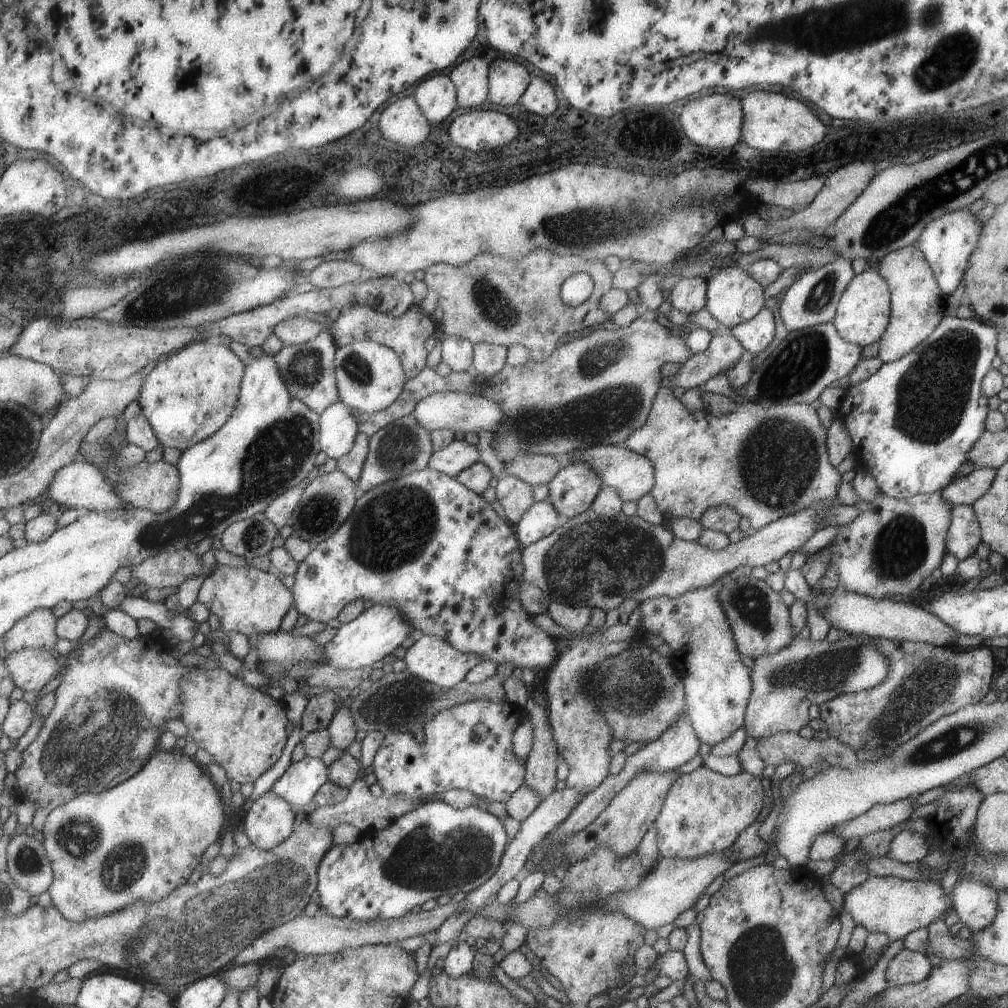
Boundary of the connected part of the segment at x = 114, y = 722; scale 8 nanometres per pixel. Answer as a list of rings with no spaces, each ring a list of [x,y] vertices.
[[[106,628],[87,642],[73,645],[73,649],[65,658],[67,666],[60,685],[54,691],[56,699],[53,709],[48,718],[44,721],[36,739],[22,750],[23,761],[15,772],[15,776],[18,780],[16,792],[23,792],[27,800],[37,804],[36,811],[33,815],[33,827],[41,831],[46,827],[50,814],[58,806],[62,806],[62,804],[73,800],[83,793],[102,793],[103,791],[115,788],[115,786],[119,786],[121,782],[128,781],[143,770],[143,767],[150,762],[153,755],[159,752],[159,738],[161,738],[161,732],[164,731],[163,728],[167,726],[167,722],[169,722],[169,720],[175,720],[175,718],[182,718],[184,711],[182,681],[192,668],[194,668],[185,666],[181,660],[177,661],[177,657],[171,656],[167,650],[161,651],[159,645],[155,644],[154,641],[147,640],[147,642],[145,642],[143,635],[130,639]]]

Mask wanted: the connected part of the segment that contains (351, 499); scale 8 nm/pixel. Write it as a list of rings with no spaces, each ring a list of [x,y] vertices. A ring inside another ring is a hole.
[[[340,468],[315,477],[304,488],[303,496],[291,518],[293,534],[312,542],[314,546],[331,538],[350,518],[357,506],[357,483]]]

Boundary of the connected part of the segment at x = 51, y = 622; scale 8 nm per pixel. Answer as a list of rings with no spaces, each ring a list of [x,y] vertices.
[[[38,608],[17,621],[15,626],[2,636],[3,648],[8,653],[29,647],[57,648],[59,636],[56,626],[58,619],[52,608]]]

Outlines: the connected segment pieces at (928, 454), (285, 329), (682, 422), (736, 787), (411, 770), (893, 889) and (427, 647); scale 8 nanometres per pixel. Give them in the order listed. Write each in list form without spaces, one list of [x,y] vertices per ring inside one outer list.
[[[943,316],[919,344],[897,360],[883,363],[866,379],[844,389],[835,409],[854,444],[853,452],[863,458],[863,468],[873,476],[879,490],[894,499],[940,490],[953,478],[973,441],[984,431],[987,396],[981,390],[983,375],[996,355],[998,328],[971,317]]]
[[[291,317],[281,321],[274,328],[274,336],[285,345],[298,345],[309,342],[322,333],[324,325],[309,318]]]
[[[656,388],[657,394],[645,424],[634,430],[622,445],[651,461],[654,485],[649,493],[661,514],[663,510],[670,511],[669,520],[673,517],[698,520],[709,507],[729,505],[748,518],[750,526],[758,531],[813,501],[835,497],[840,474],[828,459],[826,431],[817,419],[817,412],[807,403],[775,405],[766,409],[760,404],[747,402],[736,404],[733,413],[713,417],[703,408],[697,412],[687,410],[673,396],[671,388]]]
[[[701,766],[689,773],[681,773],[667,791],[661,810],[653,822],[658,836],[656,845],[659,856],[685,860],[729,850],[739,832],[759,816],[764,807],[763,796],[760,780],[745,771],[726,777]]]
[[[473,699],[439,711],[432,720],[424,722],[424,727],[419,737],[413,733],[391,733],[384,737],[373,761],[373,772],[376,775],[377,782],[383,787],[387,796],[405,795],[409,798],[417,799],[419,797],[441,794],[441,792],[450,788],[462,788],[463,790],[467,790],[467,792],[471,792],[471,794],[474,794],[479,799],[506,803],[512,792],[515,792],[524,784],[525,762],[519,760],[519,757],[513,752],[512,735],[514,734],[515,727],[519,726],[525,715],[525,710],[520,706],[508,703],[507,701],[490,701],[487,699]]]
[[[897,877],[867,878],[843,895],[843,910],[849,914],[855,926],[863,926],[868,933],[883,933],[891,941],[902,940],[904,935],[919,927],[927,927],[935,917],[951,904],[950,896],[943,895],[939,883],[910,881]]]
[[[425,634],[410,646],[404,660],[407,663],[407,670],[411,671],[413,676],[446,689],[461,682],[465,674],[482,661],[479,655],[458,651],[451,643],[443,640],[443,637]]]

